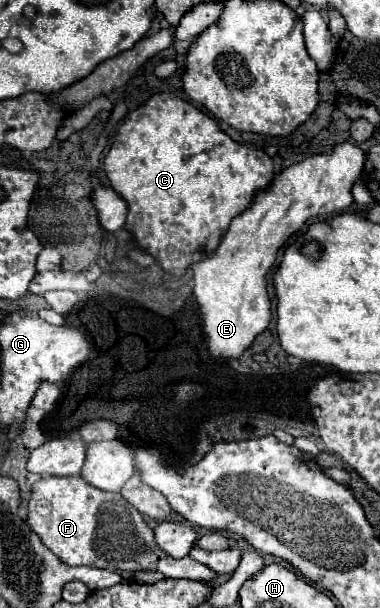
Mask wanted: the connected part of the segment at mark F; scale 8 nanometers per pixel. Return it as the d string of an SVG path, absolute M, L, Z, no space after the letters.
M44 477L32 485L32 497L28 503L28 525L40 537L40 541L66 565L88 565L100 569L118 569L118 571L160 571L170 579L194 579L210 583L218 575L212 573L206 565L192 561L192 557L172 559L162 553L154 543L154 533L144 521L144 517L128 503L120 493L104 493L88 485L82 477Z

